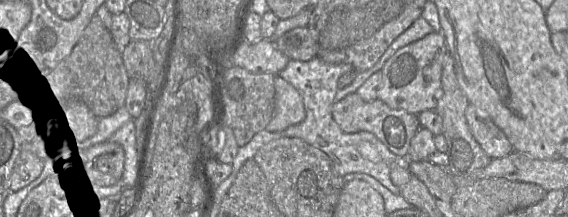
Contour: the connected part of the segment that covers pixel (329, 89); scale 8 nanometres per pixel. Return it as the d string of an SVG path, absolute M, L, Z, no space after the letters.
M422 16L419 17L407 30L392 42L375 65L366 71L357 73L353 82L340 90L338 90L338 80L343 74L354 69L352 65L346 63L331 64L318 57L309 61L290 60L278 75L293 85L302 96L306 111L305 119L301 123L290 126L282 131L271 132L264 129L256 133L246 145L239 148L232 162L232 172L239 172L243 163L248 159L254 158L257 151L270 141L281 137L296 137L325 152L330 157L336 171L341 176L349 173L365 173L377 179L394 194L399 194L400 188L392 183L390 171L391 164L394 163L397 158L402 157L398 157L392 153L389 148L371 132L343 132L333 119L332 108L336 101L345 98L348 94L356 92L372 74L381 70L387 60L397 50L422 39L433 31L432 26Z

